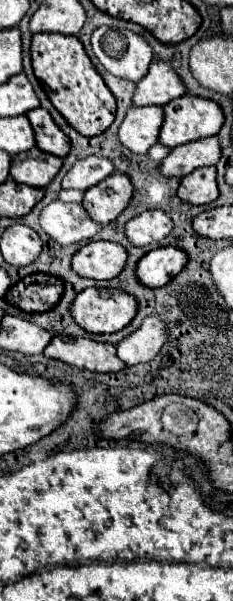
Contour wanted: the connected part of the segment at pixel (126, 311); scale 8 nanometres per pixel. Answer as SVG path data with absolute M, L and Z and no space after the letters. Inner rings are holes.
M86 288L70 306L74 322L90 334L112 334L128 326L138 304L116 288Z

